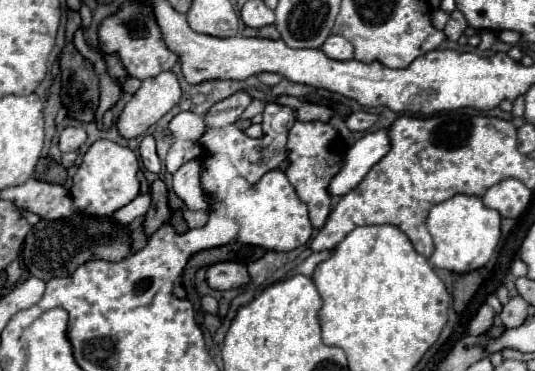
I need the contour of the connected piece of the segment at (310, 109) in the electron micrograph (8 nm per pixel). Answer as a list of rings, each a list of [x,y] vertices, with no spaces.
[[[278,95],[276,101],[280,105],[286,105],[290,109],[294,109],[298,121],[328,121],[330,115],[332,115],[332,111],[324,105],[314,105],[314,103],[308,103],[308,101],[300,101],[300,99],[290,97],[290,95]]]

